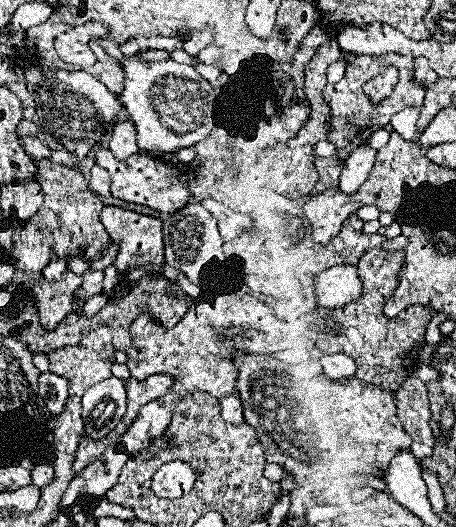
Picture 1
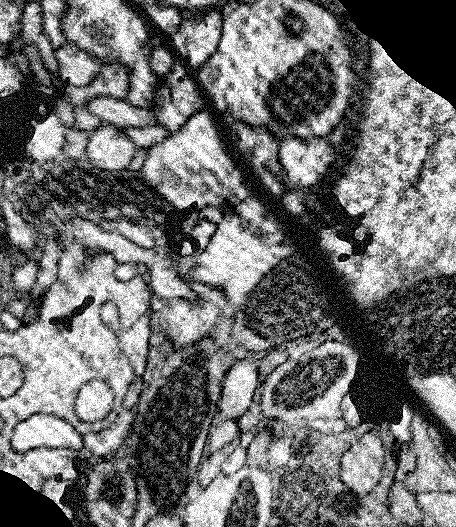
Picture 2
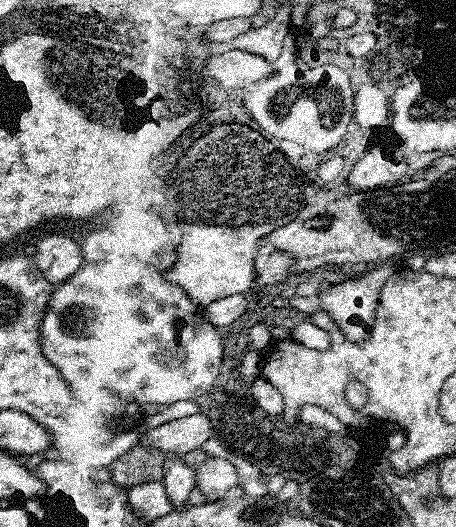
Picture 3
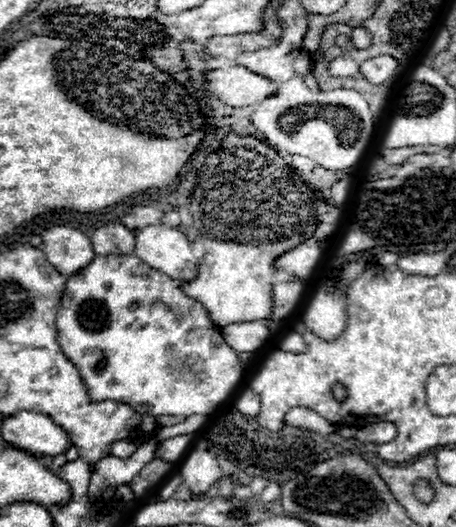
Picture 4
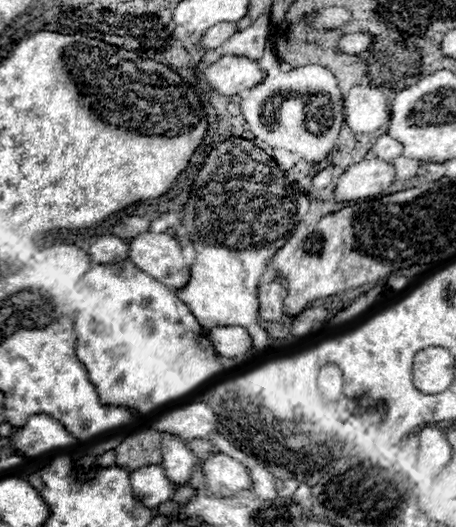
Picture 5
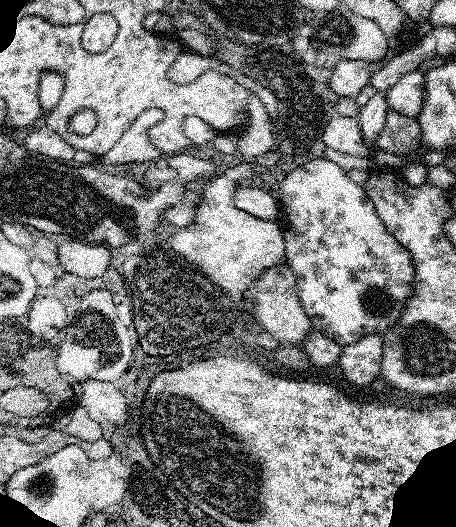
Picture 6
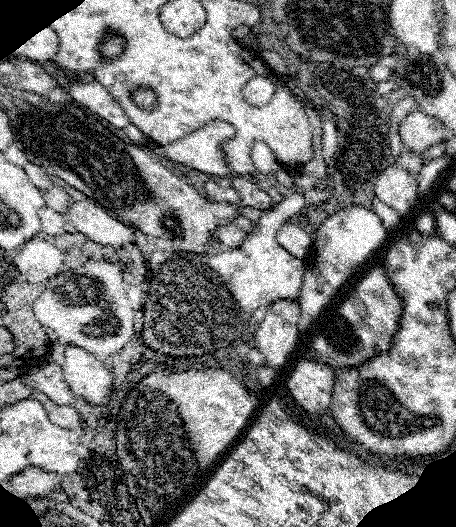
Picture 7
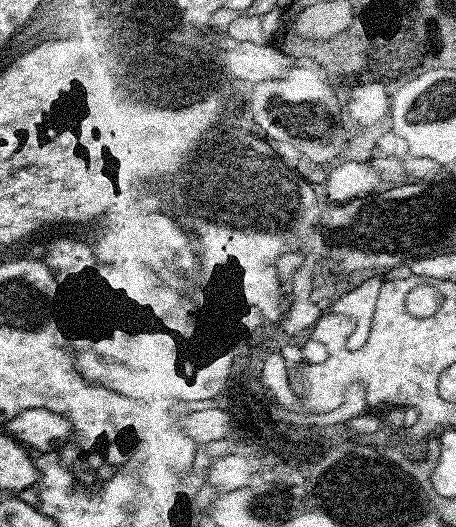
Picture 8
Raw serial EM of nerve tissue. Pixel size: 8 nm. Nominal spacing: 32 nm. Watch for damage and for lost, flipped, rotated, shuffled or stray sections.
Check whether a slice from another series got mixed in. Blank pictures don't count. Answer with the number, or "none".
1

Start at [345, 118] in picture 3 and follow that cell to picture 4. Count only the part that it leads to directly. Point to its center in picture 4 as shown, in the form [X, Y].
[330, 128]

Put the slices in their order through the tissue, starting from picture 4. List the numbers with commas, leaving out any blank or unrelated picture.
4, 3, 5, 7, 6, 8, 2

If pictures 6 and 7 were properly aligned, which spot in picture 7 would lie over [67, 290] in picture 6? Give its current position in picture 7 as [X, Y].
[71, 244]

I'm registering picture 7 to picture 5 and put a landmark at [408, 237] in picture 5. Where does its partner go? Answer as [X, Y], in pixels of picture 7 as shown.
[95, 151]

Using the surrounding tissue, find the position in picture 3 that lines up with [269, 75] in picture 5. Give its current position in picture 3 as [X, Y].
[286, 72]

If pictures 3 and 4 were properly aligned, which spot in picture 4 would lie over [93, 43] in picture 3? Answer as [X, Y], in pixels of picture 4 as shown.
[103, 41]

